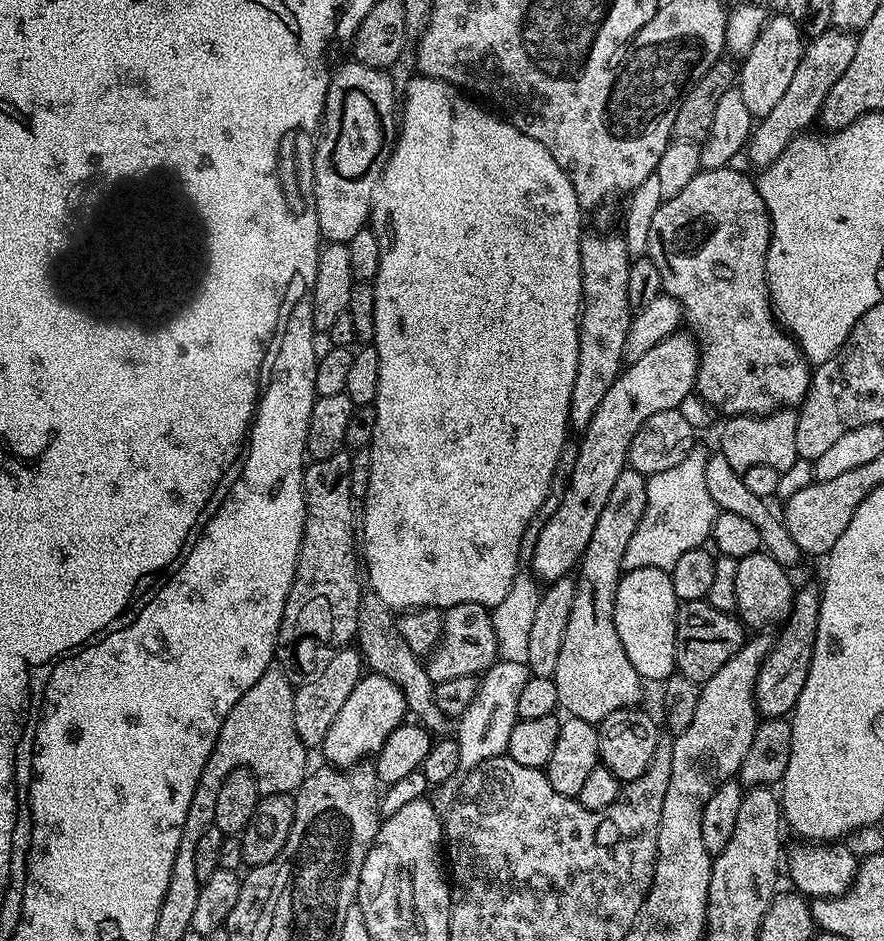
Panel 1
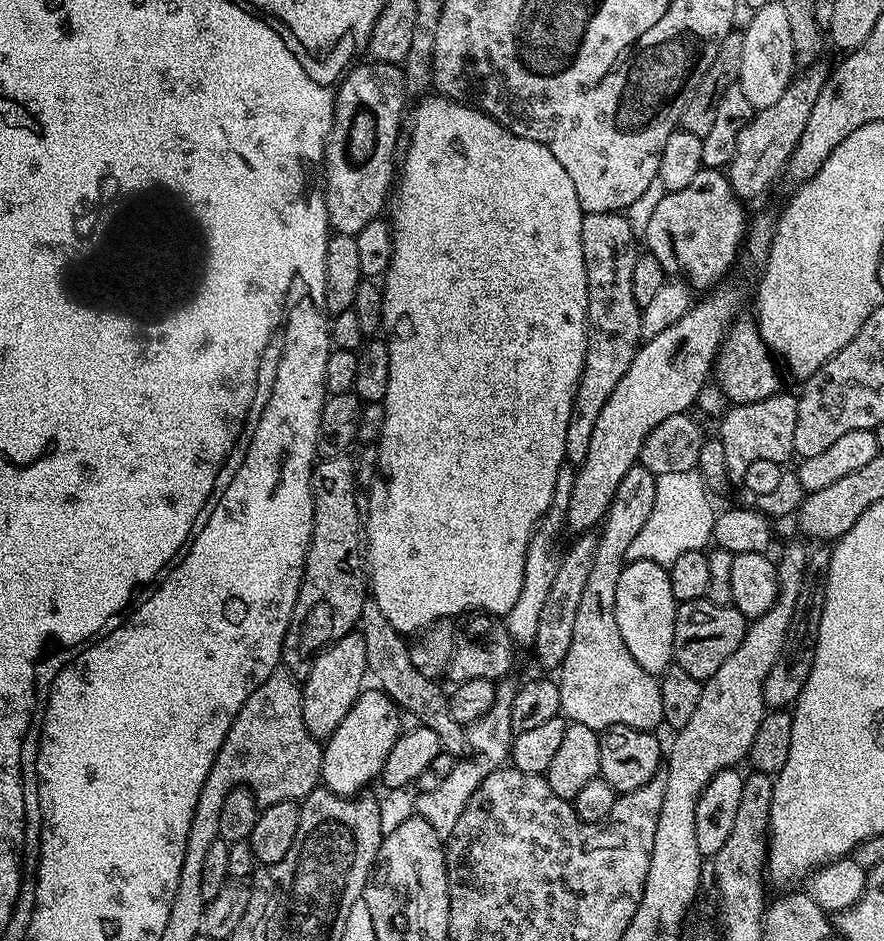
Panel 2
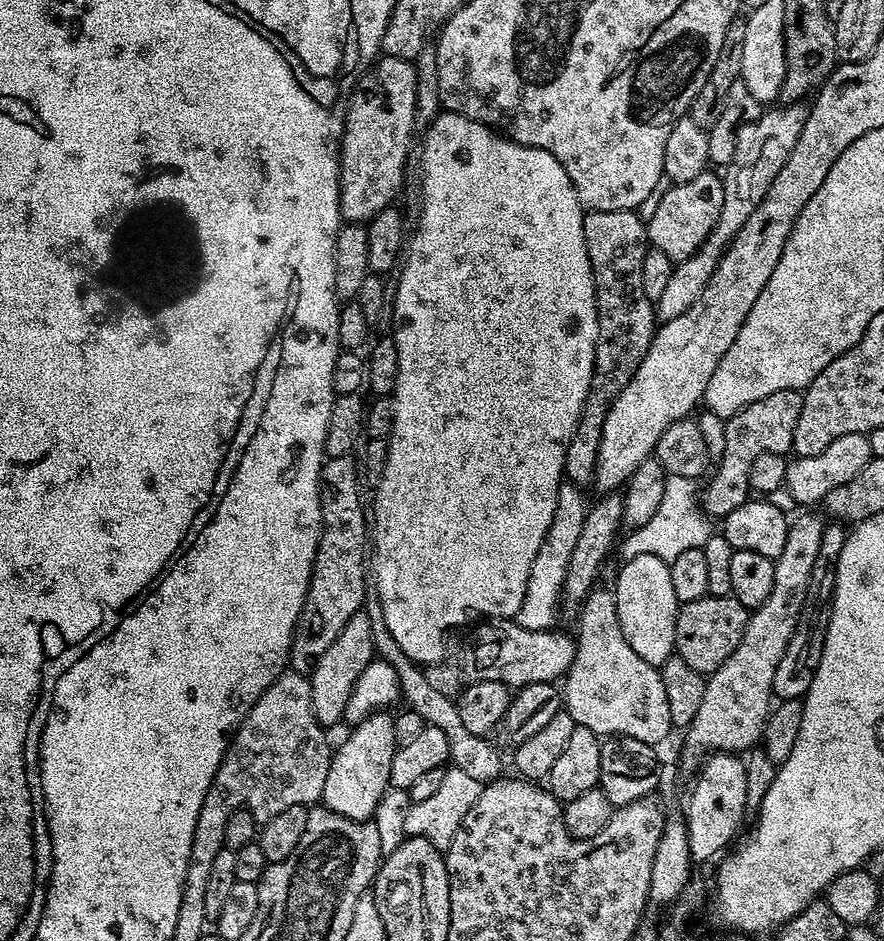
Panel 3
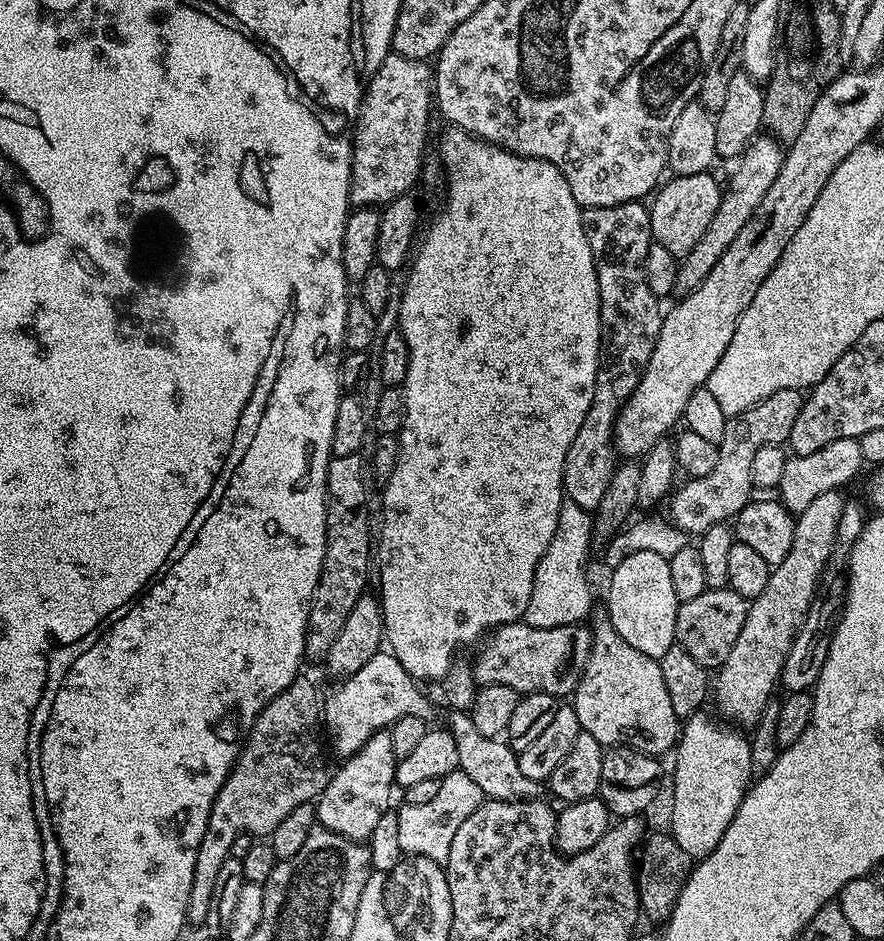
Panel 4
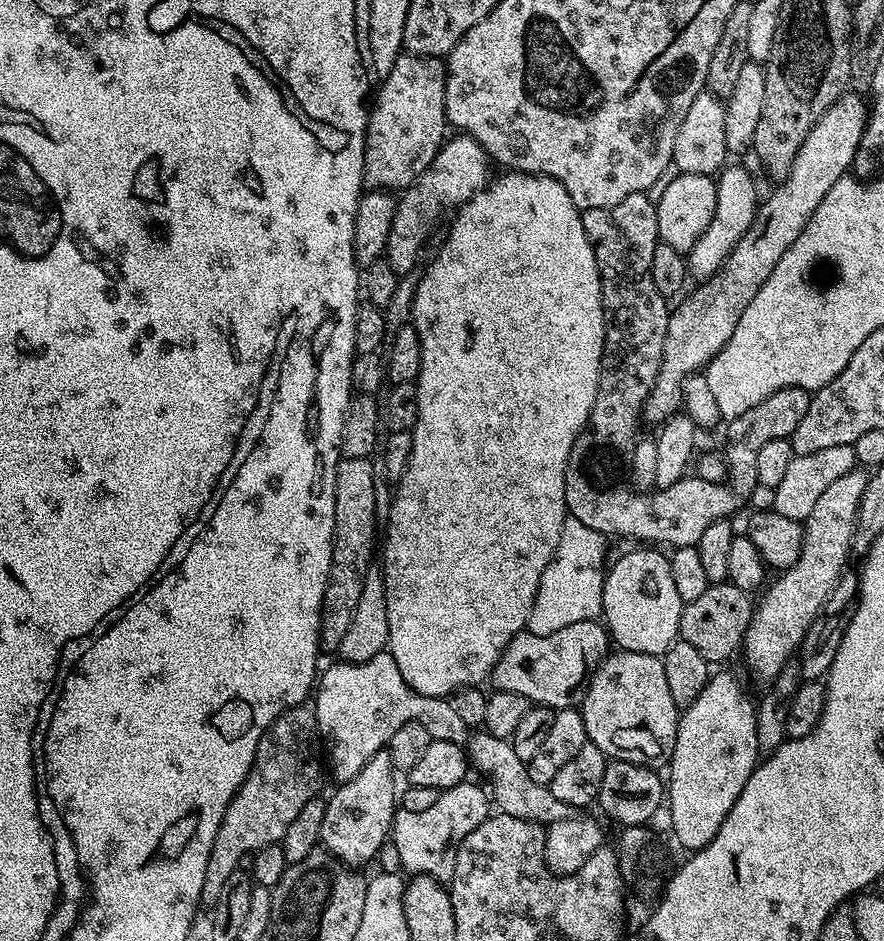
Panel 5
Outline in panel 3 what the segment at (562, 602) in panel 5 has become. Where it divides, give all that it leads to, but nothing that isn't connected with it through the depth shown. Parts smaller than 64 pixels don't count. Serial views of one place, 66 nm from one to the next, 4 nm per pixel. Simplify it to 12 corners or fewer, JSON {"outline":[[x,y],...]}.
{"outline":[[561,483],[554,522],[530,566],[514,617],[549,631],[562,608],[566,566],[590,507]]}

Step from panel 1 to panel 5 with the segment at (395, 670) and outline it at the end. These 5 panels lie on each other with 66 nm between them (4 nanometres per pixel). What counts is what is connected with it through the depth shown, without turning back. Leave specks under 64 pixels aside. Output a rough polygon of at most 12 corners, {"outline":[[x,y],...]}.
{"outline":[[478,730],[466,751],[503,815],[543,824],[562,810],[509,739]]}

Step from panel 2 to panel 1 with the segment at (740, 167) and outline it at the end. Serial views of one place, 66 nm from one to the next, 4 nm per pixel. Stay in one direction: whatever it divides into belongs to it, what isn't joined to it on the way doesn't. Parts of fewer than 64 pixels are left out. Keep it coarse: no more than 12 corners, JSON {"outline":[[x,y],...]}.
{"outline":[[829,30],[807,41],[794,79],[746,145],[756,170],[816,124],[842,78],[856,36]]}

